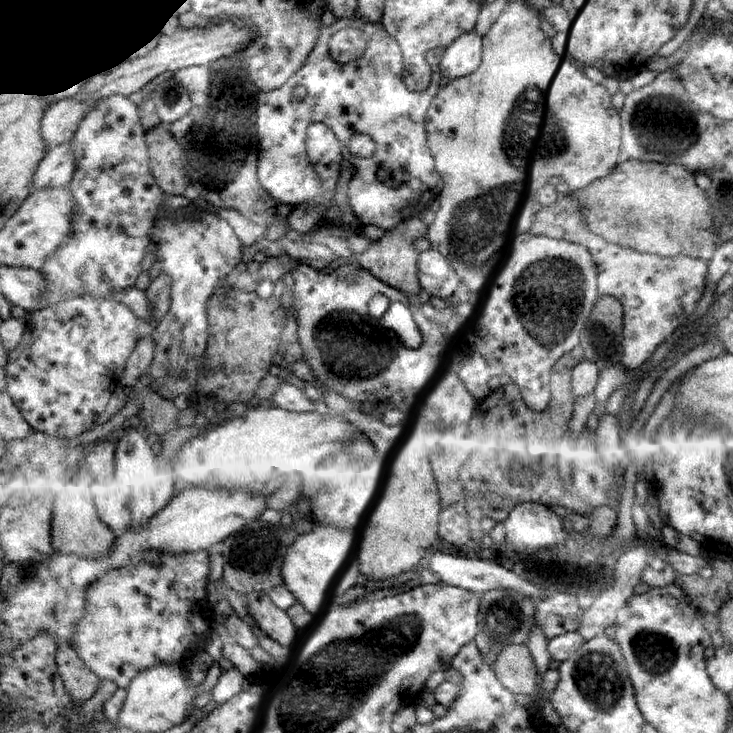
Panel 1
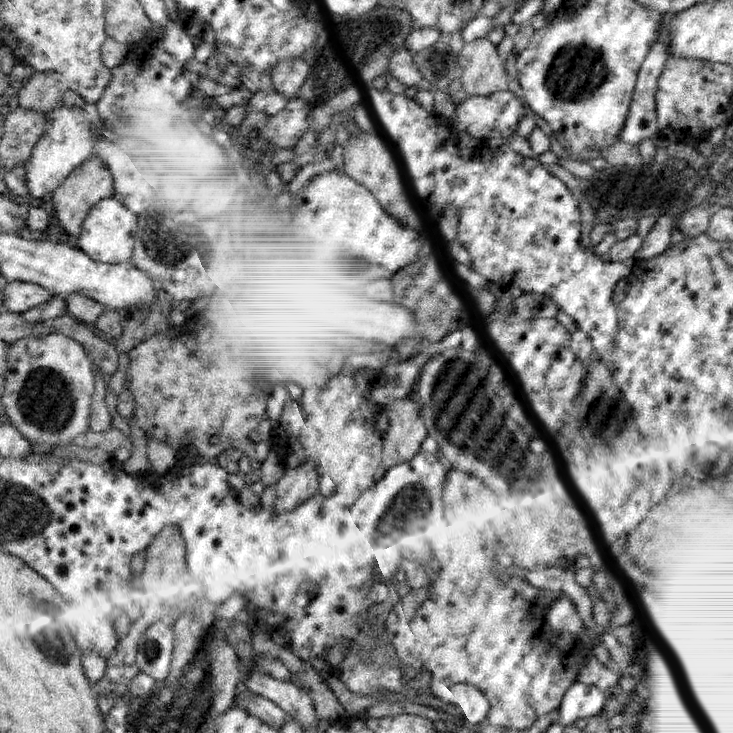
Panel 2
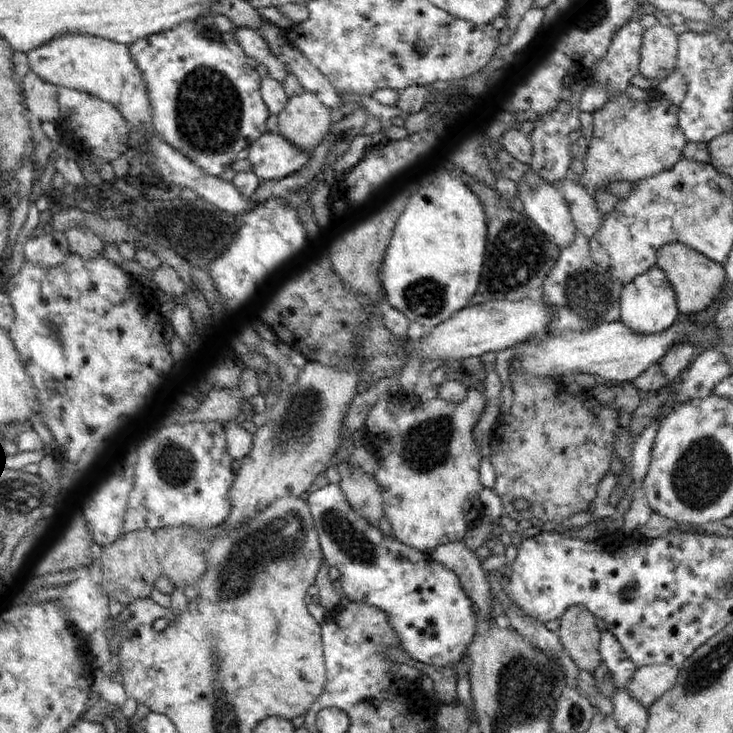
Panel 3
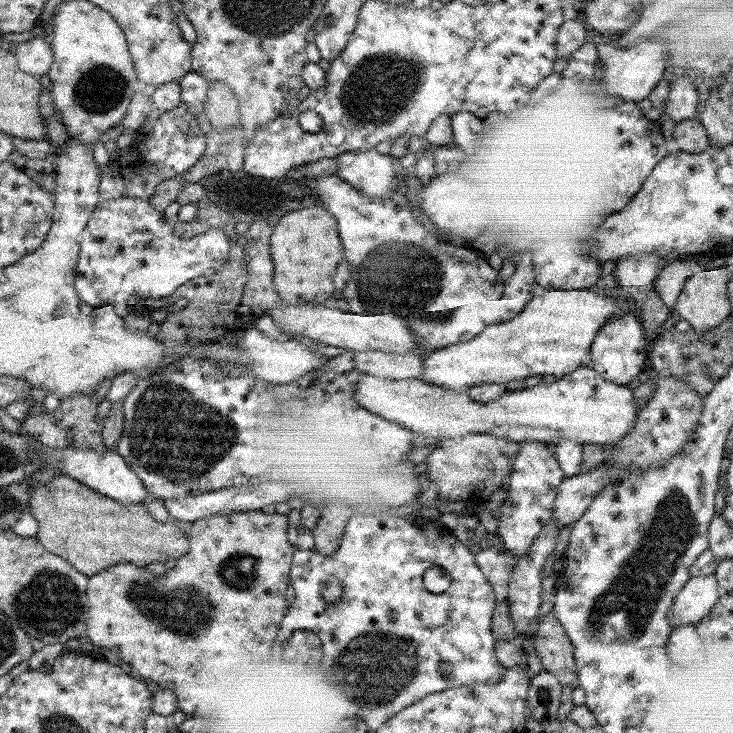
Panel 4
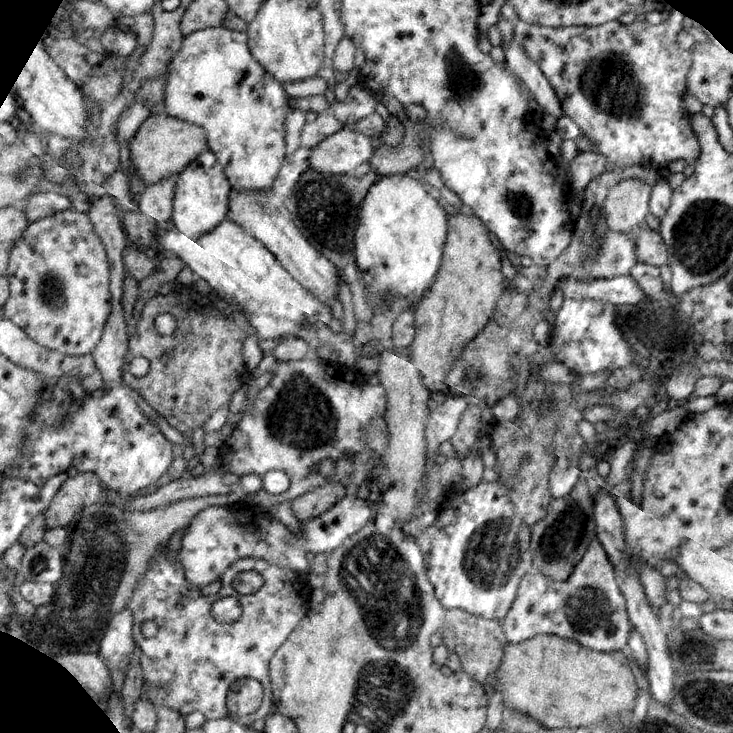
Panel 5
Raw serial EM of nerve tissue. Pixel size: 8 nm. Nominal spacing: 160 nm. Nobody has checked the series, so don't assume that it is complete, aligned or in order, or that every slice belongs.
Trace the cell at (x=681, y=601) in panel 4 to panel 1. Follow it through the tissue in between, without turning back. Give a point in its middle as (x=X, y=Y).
(x=55, y=169)

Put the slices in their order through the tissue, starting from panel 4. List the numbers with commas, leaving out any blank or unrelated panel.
4, 1, 5, 3, 2

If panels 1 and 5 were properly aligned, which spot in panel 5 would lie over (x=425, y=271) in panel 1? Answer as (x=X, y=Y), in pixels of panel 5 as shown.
(x=339, y=524)

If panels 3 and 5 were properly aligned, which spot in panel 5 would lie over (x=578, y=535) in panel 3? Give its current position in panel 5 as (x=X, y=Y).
(x=126, y=406)

